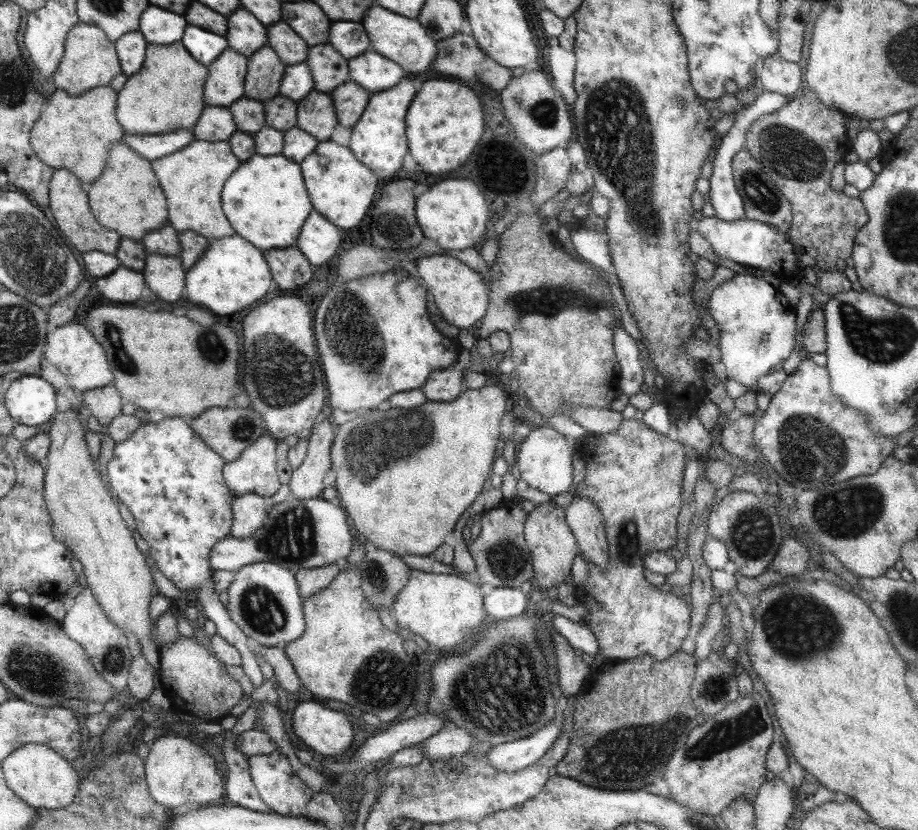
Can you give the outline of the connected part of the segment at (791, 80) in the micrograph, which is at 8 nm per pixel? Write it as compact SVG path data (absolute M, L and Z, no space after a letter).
M777 53L762 60L758 79L762 92L776 92L787 98L799 95L799 86L803 83L797 63L786 61Z

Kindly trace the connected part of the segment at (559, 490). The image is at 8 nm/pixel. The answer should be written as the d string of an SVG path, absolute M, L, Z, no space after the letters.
M535 426L520 444L515 461L519 476L530 489L537 490L551 498L567 492L571 486L571 457L575 450L571 441L557 433L550 426Z

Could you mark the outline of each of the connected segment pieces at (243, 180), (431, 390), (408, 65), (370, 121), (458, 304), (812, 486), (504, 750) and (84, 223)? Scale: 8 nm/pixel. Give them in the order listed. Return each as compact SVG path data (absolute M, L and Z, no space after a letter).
M255 153L225 180L220 200L225 204L229 224L237 228L239 236L245 236L245 240L257 244L261 250L295 246L299 230L313 210L299 168L300 165L280 154L261 156Z
M462 348L459 358L452 367L436 370L428 375L428 379L419 388L427 402L445 402L457 398L457 395L462 391L462 370L470 365L469 355L469 350Z
M379 5L369 7L366 14L367 16L361 22L365 24L365 32L369 32L370 50L388 57L390 61L395 61L406 72L425 72L429 64L436 59L437 46L417 19L389 12Z
M403 79L389 90L372 93L360 120L351 127L348 147L352 149L356 159L361 160L361 164L366 166L369 164L369 168L373 168L372 172L377 172L377 176L381 178L393 176L401 168L403 156L407 154L403 120L413 96L415 96L413 84Z
M427 256L417 258L416 262L419 278L423 281L425 288L433 295L437 310L443 314L443 318L453 326L467 329L473 322L477 322L484 316L487 306L487 290L483 280L469 270L465 264L461 264L453 256Z
M805 355L793 373L786 376L778 391L770 398L762 416L756 420L752 439L779 477L787 484L801 488L801 492L823 489L857 476L874 474L886 460L885 456L895 449L893 439L874 435L866 423L866 416L845 405L832 392L828 369L817 366Z
M562 712L555 716L553 722L536 731L533 735L511 742L491 745L487 756L489 765L501 772L517 772L536 763L545 751L561 736L560 724L564 722Z
M67 168L56 169L50 184L50 206L58 227L63 232L67 240L71 240L81 252L100 251L109 255L117 255L121 246L122 236L117 231L103 228L95 216L93 216L90 203L90 194L83 190L83 181L71 170Z

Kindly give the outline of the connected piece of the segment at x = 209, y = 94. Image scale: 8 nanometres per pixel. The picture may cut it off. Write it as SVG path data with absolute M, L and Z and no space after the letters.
M228 48L208 64L203 99L206 106L229 107L244 96L248 57Z

